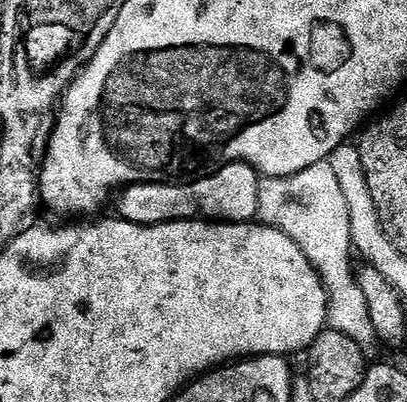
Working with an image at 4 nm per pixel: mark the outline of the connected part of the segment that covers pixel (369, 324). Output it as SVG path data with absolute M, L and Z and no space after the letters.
M327 161L317 163L313 167L309 167L305 171L297 171L288 177L263 177L259 182L259 216L258 220L264 225L269 225L271 228L281 231L285 235L289 235L289 239L293 239L293 243L297 243L297 247L301 249L305 255L305 259L319 273L319 278L323 281L323 290L327 293L327 323L326 328L333 331L341 331L341 335L345 335L348 339L353 339L353 343L357 343L357 347L361 347L363 352L371 355L374 354L375 348L380 348L381 342L377 331L373 331L373 319L369 319L369 307L365 295L361 295L359 290L359 282L356 276L351 273L351 257L353 258L353 246L351 244L351 228L349 227L349 209L345 199L342 197L341 185L338 183L337 175L331 170L331 166Z

